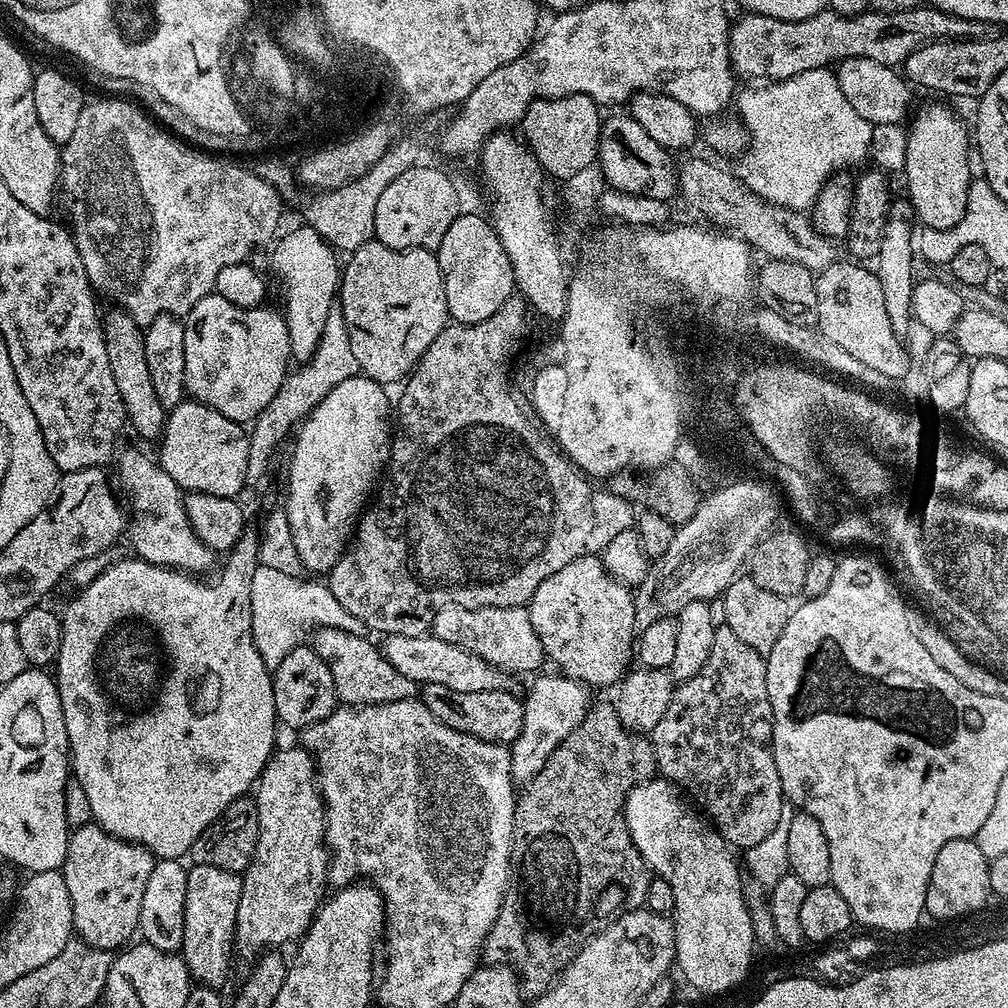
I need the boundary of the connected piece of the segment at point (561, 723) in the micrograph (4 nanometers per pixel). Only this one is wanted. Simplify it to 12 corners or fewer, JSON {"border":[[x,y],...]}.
{"border":[[537,675],[510,745],[513,781],[531,782],[588,713],[589,689]]}

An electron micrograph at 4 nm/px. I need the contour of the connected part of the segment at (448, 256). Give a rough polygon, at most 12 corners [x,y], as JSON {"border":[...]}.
{"border":[[465,211],[435,249],[448,315],[489,320],[514,296],[491,223]]}

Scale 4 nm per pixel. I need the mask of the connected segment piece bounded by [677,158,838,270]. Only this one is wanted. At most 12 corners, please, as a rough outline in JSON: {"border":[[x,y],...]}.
{"border":[[694,158],[679,195],[765,257],[822,270],[837,245],[803,211],[753,195],[735,171]]}

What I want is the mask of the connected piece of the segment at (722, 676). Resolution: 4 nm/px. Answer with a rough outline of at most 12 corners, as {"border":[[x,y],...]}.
{"border":[[717,627],[654,729],[659,775],[731,846],[786,801],[768,662]]}

